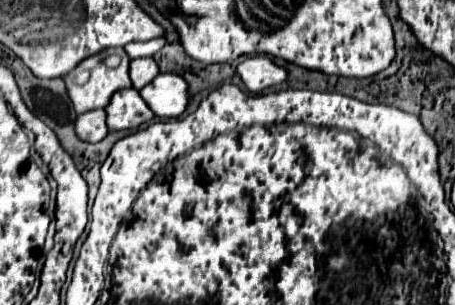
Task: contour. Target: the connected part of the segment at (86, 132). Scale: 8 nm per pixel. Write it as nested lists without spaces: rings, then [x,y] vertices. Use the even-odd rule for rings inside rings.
[[[96,109],[96,111],[88,111],[88,113],[78,115],[78,119],[76,119],[76,135],[82,141],[88,141],[88,143],[102,141],[108,135],[106,111]]]

